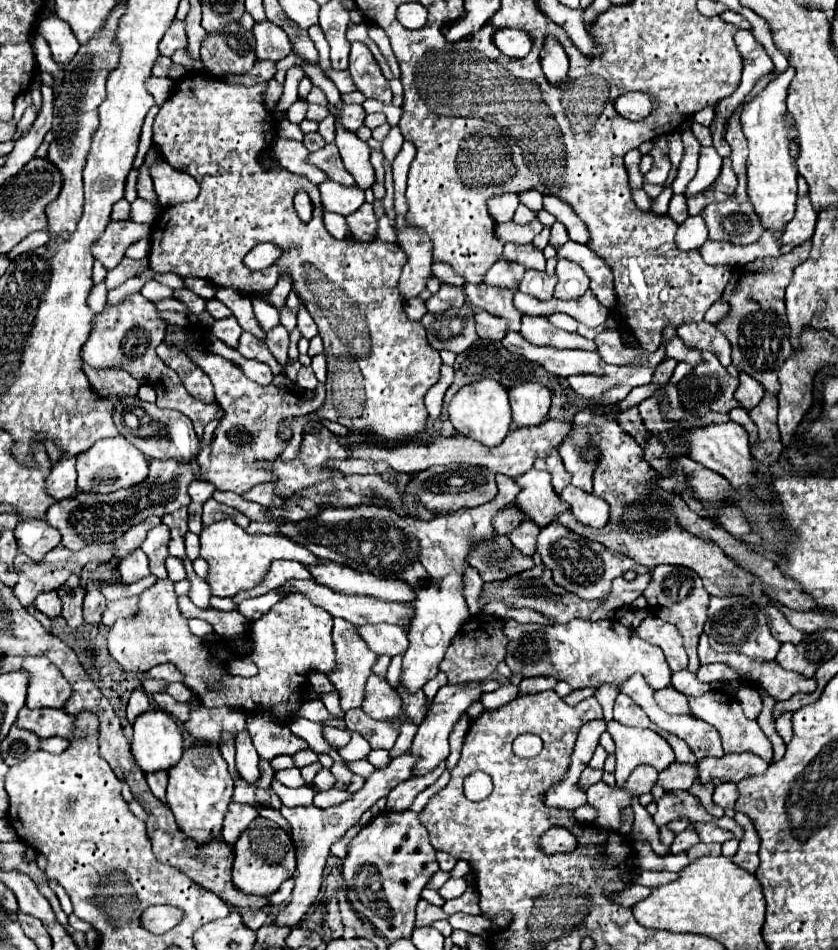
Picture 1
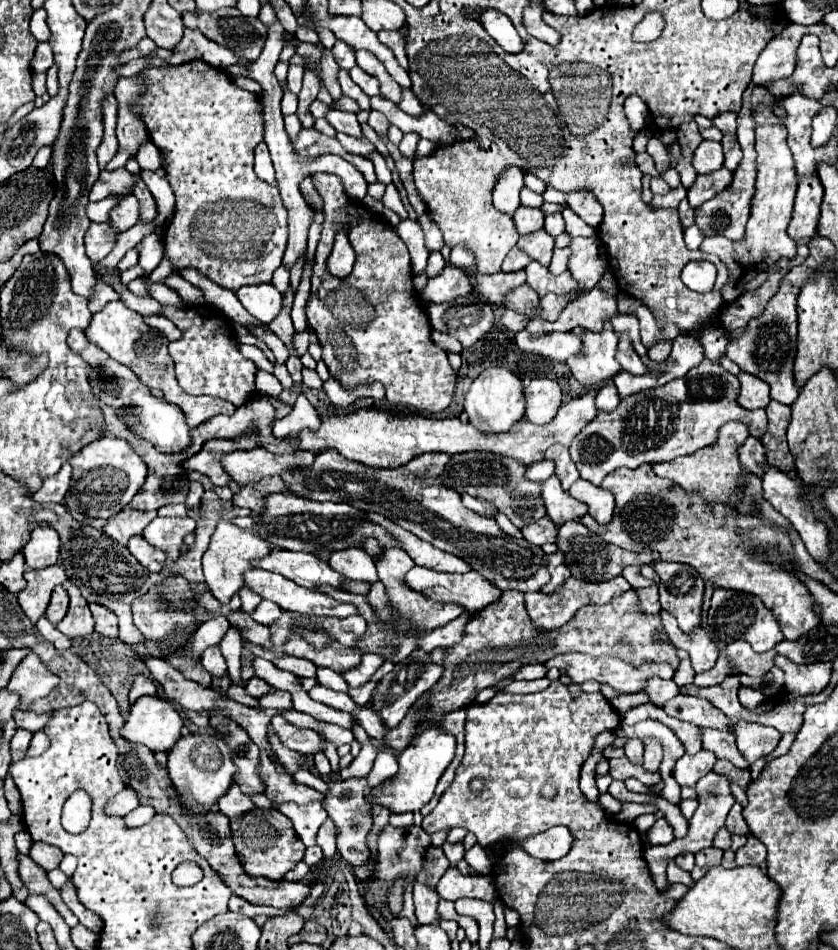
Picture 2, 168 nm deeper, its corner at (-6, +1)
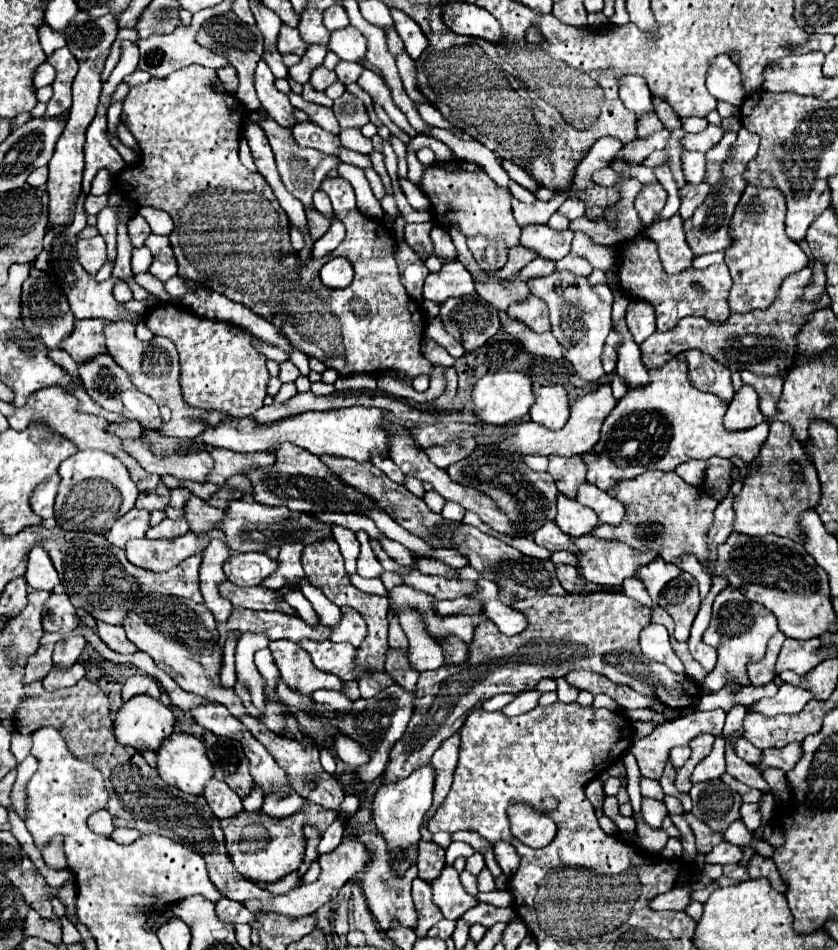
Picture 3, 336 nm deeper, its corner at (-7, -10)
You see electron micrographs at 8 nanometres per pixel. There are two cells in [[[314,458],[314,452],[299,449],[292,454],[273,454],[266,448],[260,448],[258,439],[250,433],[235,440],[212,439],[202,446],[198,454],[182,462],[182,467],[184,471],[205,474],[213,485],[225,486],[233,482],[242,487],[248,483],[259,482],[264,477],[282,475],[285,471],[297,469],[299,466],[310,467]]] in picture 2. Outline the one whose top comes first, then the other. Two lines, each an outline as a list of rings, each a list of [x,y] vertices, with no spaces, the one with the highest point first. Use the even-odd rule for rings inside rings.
[[[251,433],[235,440],[212,439],[206,442],[194,457],[182,462],[184,471],[196,471],[205,474],[212,484],[225,486],[232,483],[230,476],[222,468],[222,455],[234,450],[250,450],[259,447],[258,439]]]
[[[256,447],[222,455],[221,463],[231,481],[242,487],[248,483],[259,482],[264,477],[282,475],[299,466],[310,467],[314,458],[314,452],[299,449],[292,454],[273,454],[266,448]]]

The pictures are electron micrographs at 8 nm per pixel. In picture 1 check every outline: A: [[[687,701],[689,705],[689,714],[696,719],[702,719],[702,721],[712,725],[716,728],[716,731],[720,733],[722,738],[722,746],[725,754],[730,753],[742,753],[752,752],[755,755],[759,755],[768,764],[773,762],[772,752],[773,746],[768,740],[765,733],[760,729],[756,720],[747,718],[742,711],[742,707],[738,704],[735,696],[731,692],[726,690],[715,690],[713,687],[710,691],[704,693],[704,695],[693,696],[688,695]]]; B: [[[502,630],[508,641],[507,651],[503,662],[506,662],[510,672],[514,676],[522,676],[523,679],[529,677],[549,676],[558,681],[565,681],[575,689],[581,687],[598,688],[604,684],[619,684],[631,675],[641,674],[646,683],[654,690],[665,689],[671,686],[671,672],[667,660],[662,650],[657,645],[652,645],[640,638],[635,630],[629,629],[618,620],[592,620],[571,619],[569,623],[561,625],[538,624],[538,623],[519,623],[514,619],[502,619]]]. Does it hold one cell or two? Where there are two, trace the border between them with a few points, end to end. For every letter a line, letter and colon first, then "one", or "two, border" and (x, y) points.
A: one
B: one

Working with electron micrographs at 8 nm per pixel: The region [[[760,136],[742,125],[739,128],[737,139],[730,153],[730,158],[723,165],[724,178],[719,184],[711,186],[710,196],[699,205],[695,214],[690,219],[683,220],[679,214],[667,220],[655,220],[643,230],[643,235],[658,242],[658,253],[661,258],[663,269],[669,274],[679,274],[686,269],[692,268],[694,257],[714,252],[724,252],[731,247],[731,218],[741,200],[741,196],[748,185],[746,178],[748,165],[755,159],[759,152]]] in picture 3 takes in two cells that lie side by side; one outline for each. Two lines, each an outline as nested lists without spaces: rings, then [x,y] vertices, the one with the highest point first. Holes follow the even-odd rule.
[[[742,125],[739,128],[734,148],[731,150],[730,158],[723,165],[724,178],[719,181],[719,184],[711,186],[710,196],[707,196],[707,200],[699,205],[690,219],[684,220],[687,244],[695,256],[724,252],[733,244],[730,229],[731,218],[733,218],[737,204],[748,185],[746,178],[748,165],[755,159],[759,146],[760,136],[750,131],[748,126]]]
[[[679,214],[667,220],[655,220],[644,228],[643,235],[658,242],[658,253],[666,273],[679,274],[692,268],[696,256],[687,244],[684,220]]]

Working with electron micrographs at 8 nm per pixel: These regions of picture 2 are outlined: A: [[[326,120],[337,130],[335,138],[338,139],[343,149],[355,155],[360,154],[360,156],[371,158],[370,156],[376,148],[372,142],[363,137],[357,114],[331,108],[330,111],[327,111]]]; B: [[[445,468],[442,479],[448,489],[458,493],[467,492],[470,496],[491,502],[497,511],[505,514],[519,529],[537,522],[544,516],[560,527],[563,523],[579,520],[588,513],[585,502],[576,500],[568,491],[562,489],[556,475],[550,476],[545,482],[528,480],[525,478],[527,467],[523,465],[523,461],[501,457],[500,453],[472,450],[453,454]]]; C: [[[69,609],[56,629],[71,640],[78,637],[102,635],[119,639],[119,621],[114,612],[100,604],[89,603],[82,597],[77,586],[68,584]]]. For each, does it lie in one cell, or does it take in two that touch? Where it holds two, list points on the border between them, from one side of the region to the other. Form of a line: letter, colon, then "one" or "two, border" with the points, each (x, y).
A: two, border (337, 133), (343, 132), (354, 137), (362, 137)
B: two, border (543, 482), (540, 492), (547, 515)
C: two, border (89, 603), (88, 607), (94, 620), (95, 633)

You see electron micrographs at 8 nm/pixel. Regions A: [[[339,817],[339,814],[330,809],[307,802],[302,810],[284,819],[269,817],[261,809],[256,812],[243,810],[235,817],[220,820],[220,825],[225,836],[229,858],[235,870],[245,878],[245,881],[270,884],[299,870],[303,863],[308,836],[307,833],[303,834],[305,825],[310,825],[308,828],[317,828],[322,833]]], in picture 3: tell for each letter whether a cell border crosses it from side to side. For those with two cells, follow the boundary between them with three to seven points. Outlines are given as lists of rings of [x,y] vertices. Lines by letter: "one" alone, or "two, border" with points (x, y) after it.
A: one

